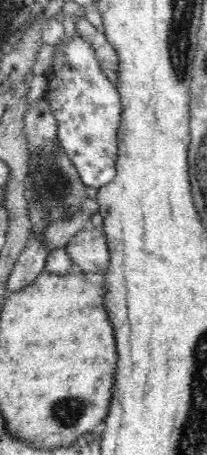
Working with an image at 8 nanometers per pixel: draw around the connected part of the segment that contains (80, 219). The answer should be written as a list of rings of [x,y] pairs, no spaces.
[[[85,199],[81,210],[78,210],[75,214],[72,214],[69,218],[62,218],[52,221],[46,231],[44,231],[44,240],[46,240],[46,246],[48,250],[64,248],[64,245],[78,233],[86,227],[86,223],[90,221],[90,218],[94,213],[98,213],[98,202],[94,199]]]

